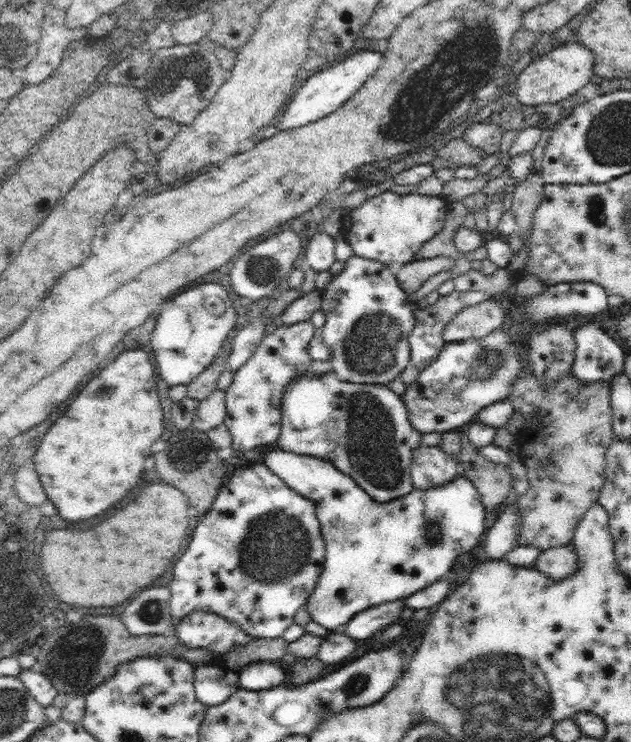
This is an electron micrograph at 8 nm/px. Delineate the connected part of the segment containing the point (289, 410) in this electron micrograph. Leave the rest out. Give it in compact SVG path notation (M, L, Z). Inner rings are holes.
M332 371L323 376L302 374L282 393L282 428L276 444L280 450L328 460L375 502L404 497L414 490L412 454L422 438L412 427L402 398L387 384L346 382Z

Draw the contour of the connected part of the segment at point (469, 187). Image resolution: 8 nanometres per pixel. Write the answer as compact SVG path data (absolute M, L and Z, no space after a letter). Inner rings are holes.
M496 156L485 158L480 163L480 171L478 178L474 180L464 180L454 177L452 180L443 183L443 191L440 196L447 200L450 204L461 201L465 196L474 194L476 191L481 191L488 184L488 173L491 168L499 164L502 160Z

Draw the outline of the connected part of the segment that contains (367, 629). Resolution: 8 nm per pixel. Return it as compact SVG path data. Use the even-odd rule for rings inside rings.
M404 599L392 602L385 602L372 608L363 610L356 614L348 624L344 626L344 631L356 640L370 638L378 632L388 628L400 618L400 612L404 607Z

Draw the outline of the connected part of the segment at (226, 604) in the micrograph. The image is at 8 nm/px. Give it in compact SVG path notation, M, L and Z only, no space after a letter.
M256 464L256 466L248 466L248 468L238 468L232 476L232 480L216 495L213 505L206 512L206 514L198 521L198 525L190 533L190 542L186 552L182 554L180 562L174 564L174 577L169 583L169 590L171 591L170 599L170 613L172 613L172 626L176 625L184 615L189 615L194 609L206 609L206 611L214 611L230 621L236 621L246 633L256 638L276 638L284 634L284 630L294 623L294 616L300 610L302 604L306 604L310 593L314 591L316 583L319 580L322 568L324 565L324 555L326 548L324 538L322 538L322 528L320 528L320 520L315 512L315 505L292 490L284 481L282 481L276 474L273 474L265 464Z

